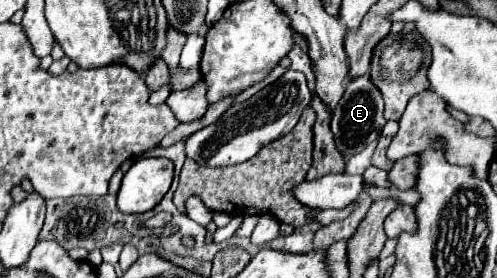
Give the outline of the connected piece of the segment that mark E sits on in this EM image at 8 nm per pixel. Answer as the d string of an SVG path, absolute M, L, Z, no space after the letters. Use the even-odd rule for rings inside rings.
M363 74L359 78L349 78L343 98L339 100L339 106L333 110L331 118L331 132L335 134L335 146L343 156L359 154L367 144L371 144L385 126L383 118L383 100L379 94L379 88L373 84L369 74Z

